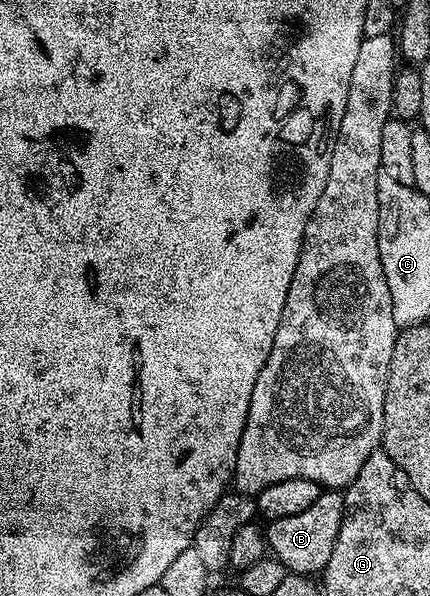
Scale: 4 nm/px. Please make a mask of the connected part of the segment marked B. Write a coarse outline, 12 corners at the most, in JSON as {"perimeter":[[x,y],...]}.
{"perimeter":[[320,492],[266,526],[270,556],[319,575],[343,522],[343,493]]}

